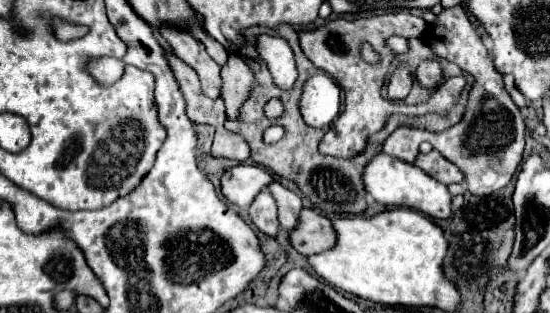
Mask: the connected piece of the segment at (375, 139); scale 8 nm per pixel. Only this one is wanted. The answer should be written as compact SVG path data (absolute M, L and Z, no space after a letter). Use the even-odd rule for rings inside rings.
M281 26L277 30L267 30L267 28L251 28L247 32L247 40L251 40L249 46L245 46L239 56L253 68L255 72L255 84L257 84L257 92L253 92L251 100L245 102L245 108L241 108L241 120L227 120L225 122L225 128L229 132L235 132L239 136L245 138L245 142L249 144L251 148L251 160L257 162L259 166L263 168L269 168L273 174L279 174L283 178L289 178L293 180L301 192L313 202L315 208L323 210L325 214L363 214L367 210L367 200L363 196L365 192L365 186L363 186L363 170L365 166L369 164L371 158L375 158L379 152L381 152L381 144L387 140L387 136L401 128L401 126L409 126L409 128L421 128L421 130L429 130L429 132L441 132L441 130L447 130L449 126L453 126L455 122L459 122L463 110L461 106L457 106L451 114L447 116L437 116L437 114L429 114L429 116L419 116L419 118L413 118L413 116L389 116L385 128L381 132L377 132L377 136L371 136L369 138L369 144L365 148L365 152L361 152L361 156L355 156L353 160L337 160L333 156L323 156L319 150L317 150L317 140L321 140L323 136L323 130L321 128L311 128L303 122L303 116L299 112L299 98L301 98L301 92L303 92L303 84L305 80L309 80L317 68L313 66L313 62L303 54L301 46L299 46L299 36L297 32L291 28L291 26ZM257 34L269 34L269 36L281 36L289 42L289 46L293 48L295 52L295 64L297 64L297 80L293 84L293 88L289 90L281 90L277 88L277 84L273 82L267 66L263 64L263 60L257 56L257 48L255 48L255 36ZM271 98L277 98L283 102L283 114L277 118L277 120L269 120L263 112L263 106L271 100ZM273 122L279 122L283 128L285 128L285 136L277 142L277 144L265 144L263 142L263 130L267 126L271 126Z

